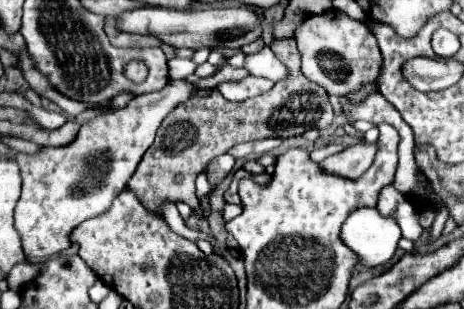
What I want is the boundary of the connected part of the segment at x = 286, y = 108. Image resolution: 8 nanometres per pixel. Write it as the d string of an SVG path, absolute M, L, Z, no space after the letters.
M274 40L272 52L290 70L288 78L278 82L272 90L260 96L248 98L244 102L228 102L214 88L212 94L206 98L190 98L184 104L178 104L164 118L162 126L158 128L156 142L148 148L134 176L128 182L128 188L140 198L140 202L148 210L162 214L164 200L170 200L174 204L184 202L195 209L198 206L196 188L194 188L196 176L204 172L206 164L212 158L226 154L230 148L242 142L270 138L270 136L290 138L296 134L304 134L312 128L324 130L332 124L334 114L332 114L332 106L328 102L326 90L310 82L300 72L300 54L296 50L296 42Z

